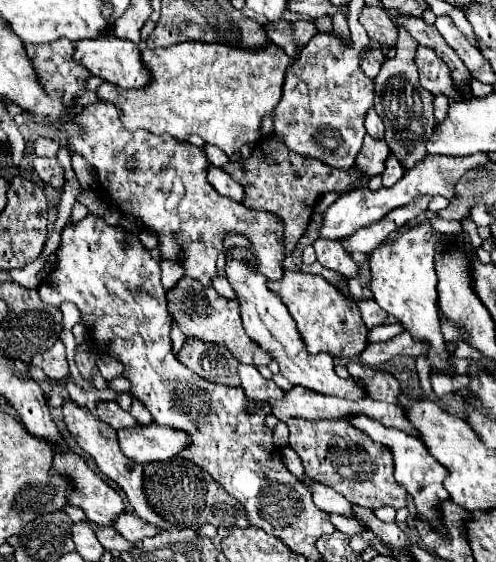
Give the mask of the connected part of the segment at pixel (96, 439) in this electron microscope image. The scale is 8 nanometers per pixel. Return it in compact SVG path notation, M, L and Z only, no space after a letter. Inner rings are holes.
M65 402L65 406L63 406L63 418L65 418L65 424L67 424L69 432L71 432L73 438L77 440L77 444L79 444L87 454L91 454L91 458L97 462L99 470L101 470L105 476L109 476L111 480L115 480L115 482L123 488L123 492L127 494L129 504L133 506L133 510L137 512L137 516L139 516L139 518L145 518L145 522L157 526L161 532L169 530L171 524L169 524L167 520L163 520L163 518L153 510L153 506L147 502L147 498L145 498L143 466L141 466L141 464L135 464L133 460L125 458L125 454L121 454L121 450L119 450L119 446L117 446L115 430L113 430L109 424L101 422L93 412L81 408L77 402Z

